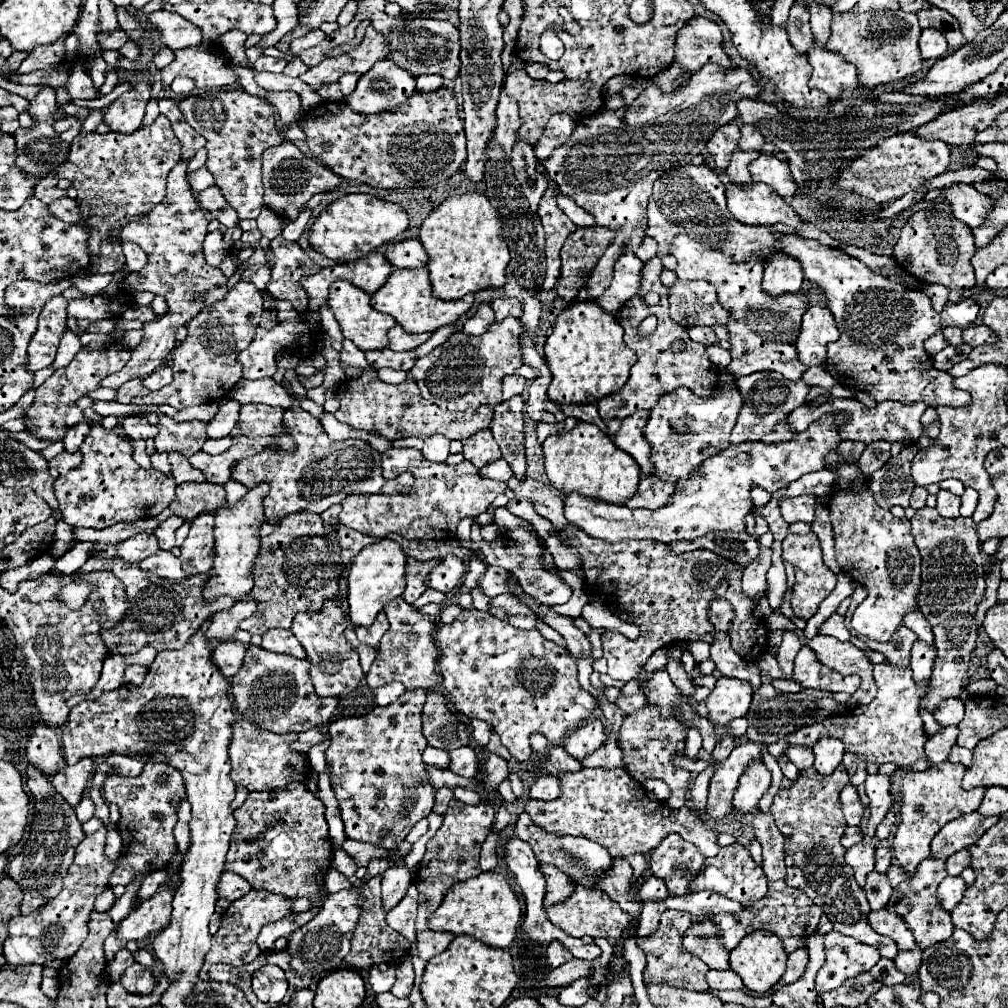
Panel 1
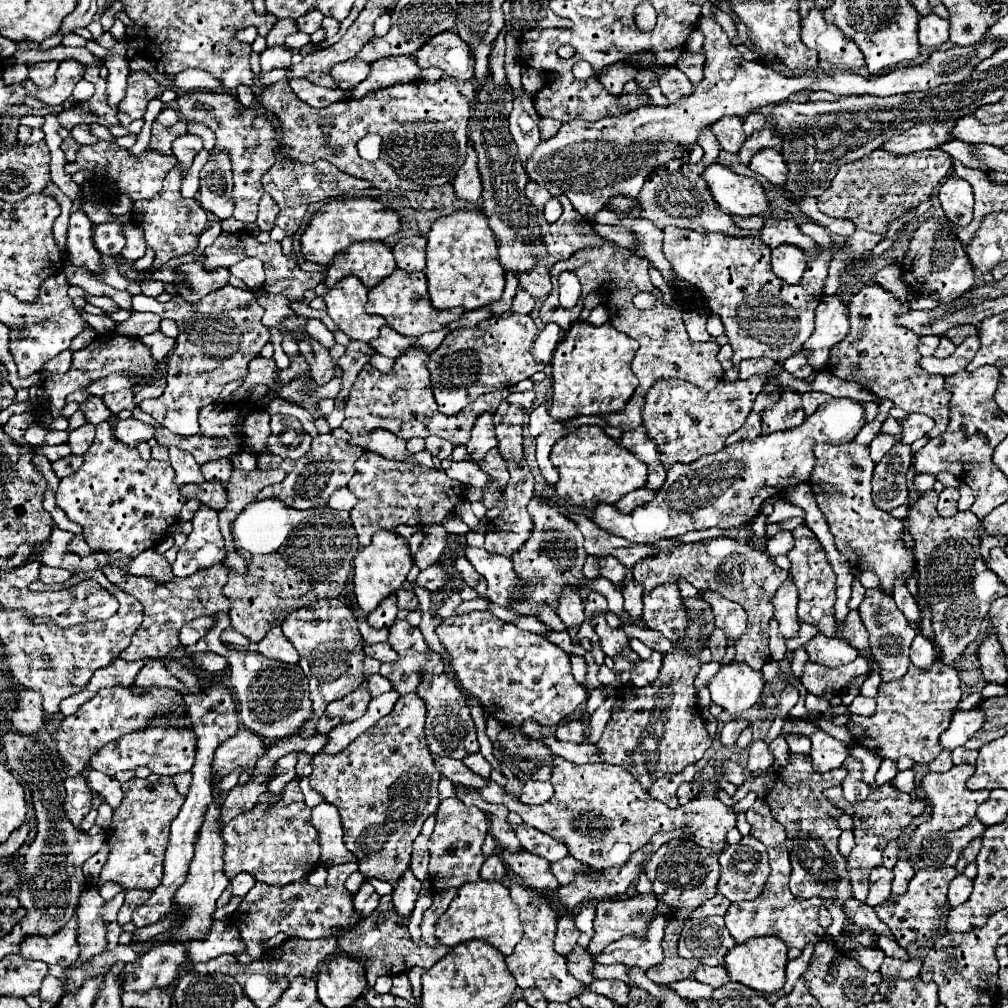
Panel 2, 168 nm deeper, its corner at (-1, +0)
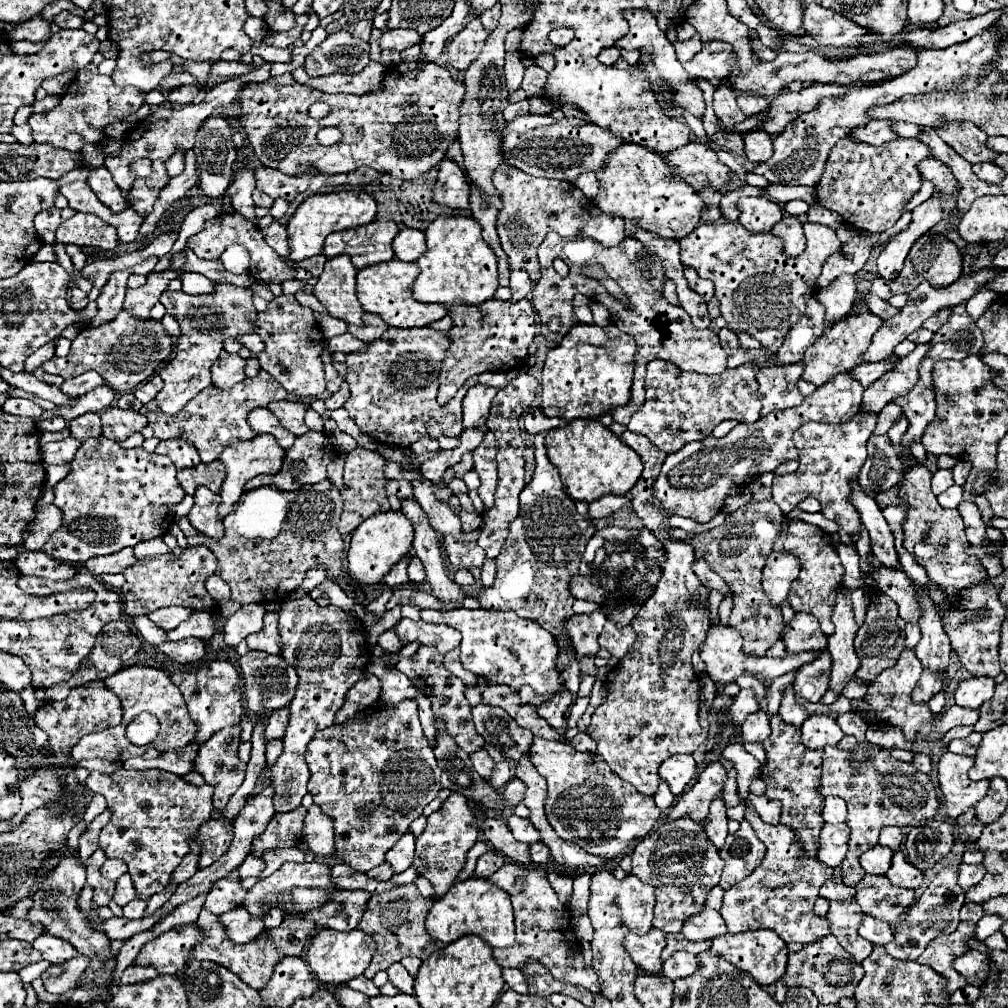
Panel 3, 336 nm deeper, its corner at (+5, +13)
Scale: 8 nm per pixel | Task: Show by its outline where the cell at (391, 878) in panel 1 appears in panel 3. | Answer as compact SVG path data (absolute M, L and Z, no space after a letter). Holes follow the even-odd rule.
M402 700L398 704L376 702L376 706L360 710L354 718L342 724L318 730L308 744L306 762L310 768L308 792L314 796L314 804L320 806L320 810L334 822L336 858L356 872L368 872L384 862L384 854L396 844L396 840L400 840L410 822L422 814L424 806L442 790L442 772L428 740L422 734L416 700Z

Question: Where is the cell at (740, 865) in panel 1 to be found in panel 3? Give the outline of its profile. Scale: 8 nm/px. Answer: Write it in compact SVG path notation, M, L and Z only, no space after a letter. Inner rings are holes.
M742 820L740 830L736 834L730 834L724 848L720 850L720 858L726 862L720 878L720 888L728 890L742 878L752 874L752 870L762 862L764 854L766 846L758 840L752 826Z

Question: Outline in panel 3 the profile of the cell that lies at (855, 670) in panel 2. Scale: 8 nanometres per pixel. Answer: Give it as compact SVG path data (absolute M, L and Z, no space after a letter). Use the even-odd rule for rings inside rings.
M826 650L814 662L800 666L796 670L796 680L794 680L796 694L808 702L820 702L828 690L830 666L832 658Z

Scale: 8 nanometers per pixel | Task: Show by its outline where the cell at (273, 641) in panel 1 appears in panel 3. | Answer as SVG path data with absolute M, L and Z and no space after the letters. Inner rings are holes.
M278 612L264 614L264 628L246 638L250 650L264 650L268 654L280 654L280 634L278 634Z

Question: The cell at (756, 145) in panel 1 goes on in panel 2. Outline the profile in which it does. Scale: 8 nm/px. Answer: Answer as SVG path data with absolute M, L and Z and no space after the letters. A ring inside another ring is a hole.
M750 113L744 119L744 131L746 131L746 135L752 135L754 131L758 131L762 127L762 123L766 123L766 117L762 113Z

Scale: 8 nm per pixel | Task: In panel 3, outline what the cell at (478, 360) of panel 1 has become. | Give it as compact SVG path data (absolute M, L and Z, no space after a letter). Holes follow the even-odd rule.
M488 300L480 306L454 306L448 314L454 320L454 328L448 332L452 344L440 374L440 404L454 398L458 388L474 374L520 370L526 364L528 346L536 336L536 310L530 300Z

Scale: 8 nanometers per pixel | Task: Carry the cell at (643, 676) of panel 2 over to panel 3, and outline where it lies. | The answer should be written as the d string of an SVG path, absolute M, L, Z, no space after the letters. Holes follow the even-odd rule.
M606 622L604 626L604 632L600 634L598 638L598 644L602 648L606 648L612 656L616 658L622 658L630 648L632 648L632 642L636 642L636 634L630 626L618 630L612 622Z

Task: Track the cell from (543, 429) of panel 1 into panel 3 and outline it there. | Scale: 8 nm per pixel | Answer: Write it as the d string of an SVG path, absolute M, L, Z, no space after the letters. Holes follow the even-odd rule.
M542 434L534 436L534 450L536 470L520 494L520 514L510 522L510 534L500 556L496 558L496 580L490 588L472 590L466 596L476 598L486 610L512 610L520 618L536 620L556 638L556 668L562 672L570 666L572 660L566 620L574 616L574 598L568 590L568 580L578 572L584 548L594 536L596 528L576 512L574 500L568 498L564 488L560 488L560 476L546 456Z

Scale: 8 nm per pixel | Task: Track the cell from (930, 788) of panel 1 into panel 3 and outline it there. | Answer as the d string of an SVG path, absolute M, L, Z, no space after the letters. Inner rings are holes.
M946 752L938 762L938 780L944 794L944 810L950 818L958 818L964 810L976 806L980 798L986 796L990 780L970 780L968 770L972 768L974 758Z

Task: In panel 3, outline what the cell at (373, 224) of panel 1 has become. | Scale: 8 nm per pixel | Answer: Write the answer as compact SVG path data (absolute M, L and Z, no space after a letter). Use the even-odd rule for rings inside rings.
M344 190L344 192L310 196L296 208L292 218L288 220L288 226L286 226L288 246L290 246L288 258L294 262L300 262L300 260L318 256L322 254L322 246L328 234L368 224L374 220L374 216L376 216L376 202L364 190Z

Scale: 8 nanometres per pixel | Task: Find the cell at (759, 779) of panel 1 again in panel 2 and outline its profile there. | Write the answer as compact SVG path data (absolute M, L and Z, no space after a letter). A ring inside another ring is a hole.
M762 739L754 741L748 749L748 771L750 773L766 771L772 767L772 763L774 763L774 757L772 757L768 745Z

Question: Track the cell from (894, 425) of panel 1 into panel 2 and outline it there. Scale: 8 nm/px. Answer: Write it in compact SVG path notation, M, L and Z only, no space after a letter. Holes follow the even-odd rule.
M910 413L906 419L900 421L902 423L902 443L914 443L918 437L926 435L932 429L932 421L928 415L920 415L920 413Z

